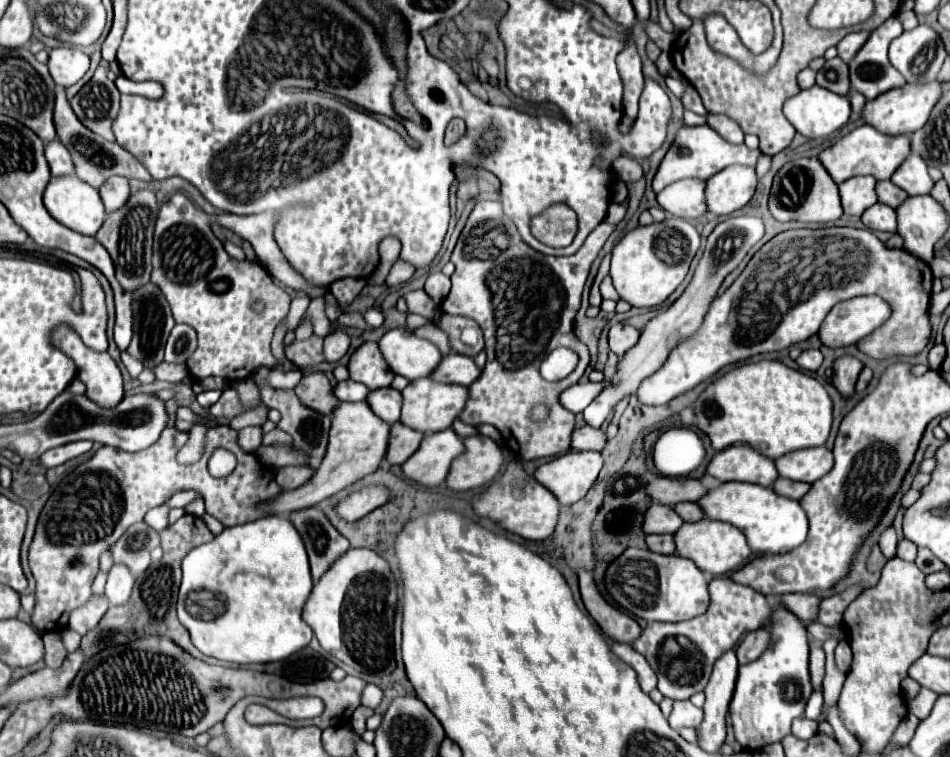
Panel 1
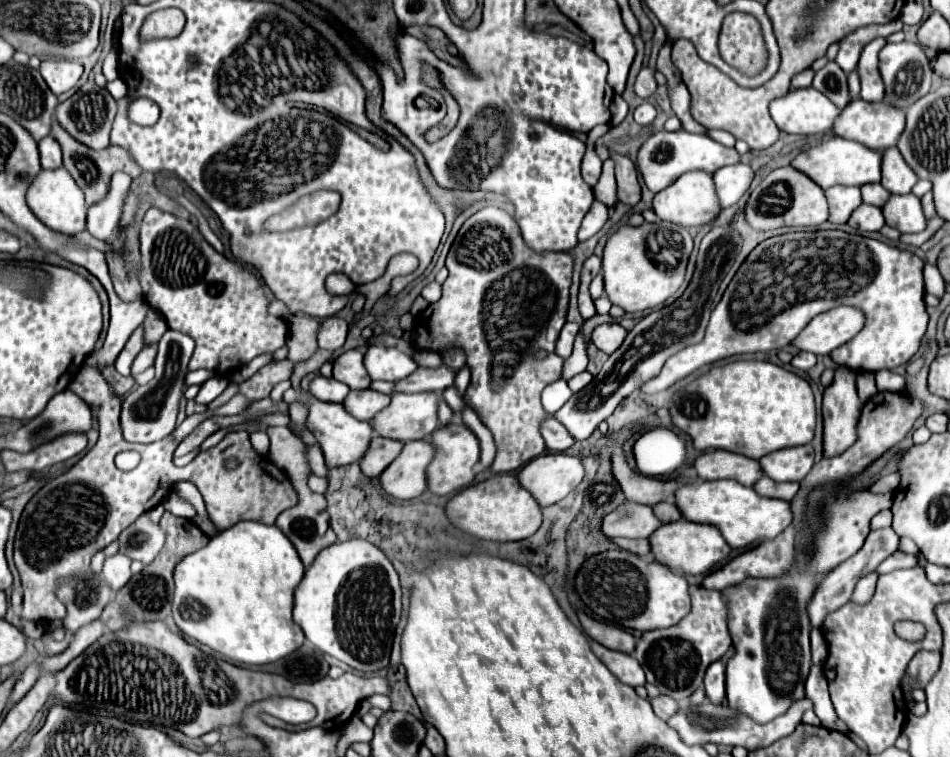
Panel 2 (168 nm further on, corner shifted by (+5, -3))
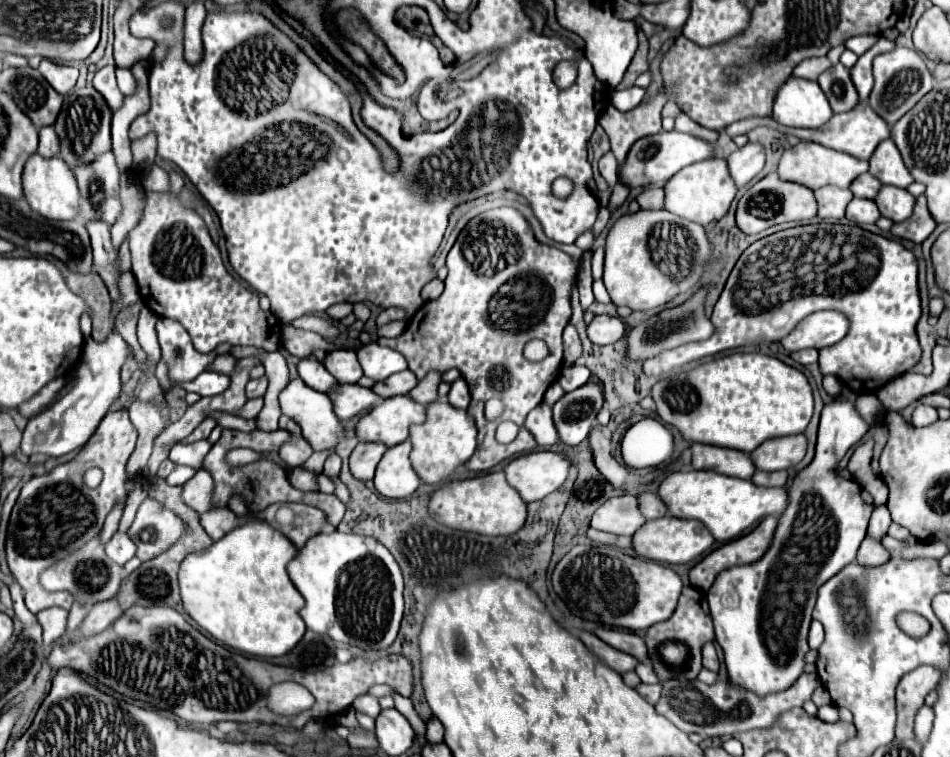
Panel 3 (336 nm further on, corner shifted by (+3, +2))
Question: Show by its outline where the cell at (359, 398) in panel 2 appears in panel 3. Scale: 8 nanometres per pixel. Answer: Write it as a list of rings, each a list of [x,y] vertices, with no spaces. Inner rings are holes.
[[[336,384],[328,396],[334,402],[334,412],[346,422],[354,416],[364,414],[366,410],[374,408],[382,402],[382,398],[372,390],[360,384]]]

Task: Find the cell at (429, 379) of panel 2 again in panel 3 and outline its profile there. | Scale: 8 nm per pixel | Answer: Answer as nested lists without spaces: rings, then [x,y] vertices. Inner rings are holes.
[[[402,370],[398,374],[392,374],[384,382],[376,382],[372,390],[376,394],[380,394],[382,398],[390,398],[390,396],[398,396],[398,394],[408,394],[416,384],[418,384],[416,374],[412,370]]]

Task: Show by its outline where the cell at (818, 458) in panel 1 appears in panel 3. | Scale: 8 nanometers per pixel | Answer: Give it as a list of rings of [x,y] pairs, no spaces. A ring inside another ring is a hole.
[[[796,434],[788,438],[776,438],[770,442],[760,444],[752,454],[752,462],[758,470],[776,472],[776,470],[788,470],[796,466],[806,454],[806,436]]]

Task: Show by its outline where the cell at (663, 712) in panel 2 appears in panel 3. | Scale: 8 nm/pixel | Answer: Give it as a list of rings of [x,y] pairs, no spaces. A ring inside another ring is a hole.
[[[658,682],[658,684],[640,684],[638,688],[636,688],[650,704],[656,704],[658,700],[660,700],[660,694],[662,694],[662,684]]]

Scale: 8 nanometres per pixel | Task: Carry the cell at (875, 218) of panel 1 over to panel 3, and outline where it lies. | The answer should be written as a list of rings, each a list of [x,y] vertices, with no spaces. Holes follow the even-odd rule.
[[[854,198],[846,208],[846,218],[856,224],[874,224],[880,218],[880,210],[874,200]]]

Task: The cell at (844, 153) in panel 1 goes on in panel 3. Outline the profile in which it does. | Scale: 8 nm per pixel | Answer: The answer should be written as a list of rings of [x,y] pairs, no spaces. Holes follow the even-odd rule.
[[[798,142],[794,148],[790,148],[782,154],[782,160],[780,160],[780,166],[778,166],[780,178],[790,180],[790,182],[800,182],[800,184],[804,184],[812,190],[818,190],[818,188],[828,186],[828,184],[848,188],[856,180],[856,176],[860,176],[868,170],[870,170],[870,164],[866,160],[854,158],[846,152],[826,148],[826,146],[816,144],[816,142]]]

